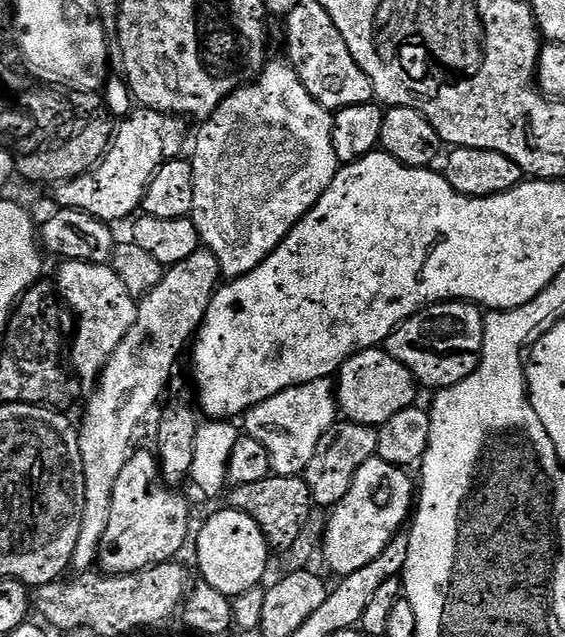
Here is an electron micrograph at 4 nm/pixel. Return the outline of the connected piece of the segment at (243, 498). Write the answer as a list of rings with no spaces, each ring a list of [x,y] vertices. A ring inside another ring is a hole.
[[[274,474],[263,481],[255,481],[255,485],[234,486],[232,490],[228,492],[228,506],[234,511],[247,513],[247,517],[254,519],[265,534],[270,548],[277,550],[278,547],[278,552],[281,553],[291,549],[291,545],[298,540],[299,533],[315,509],[311,489],[304,477]]]

